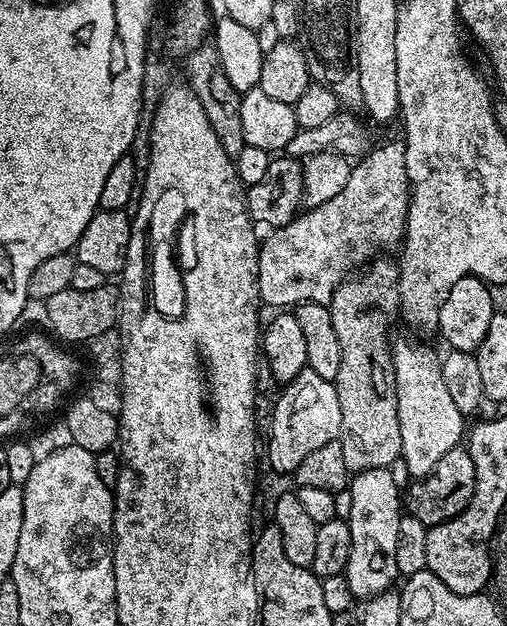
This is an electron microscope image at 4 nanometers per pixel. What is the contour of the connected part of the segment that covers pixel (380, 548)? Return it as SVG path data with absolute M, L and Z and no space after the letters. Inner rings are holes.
M390 468L366 469L354 474L349 481L351 506L345 518L351 536L349 563L345 570L349 591L355 599L370 599L392 588L399 577L397 571L397 523L401 516L401 487L393 479Z

